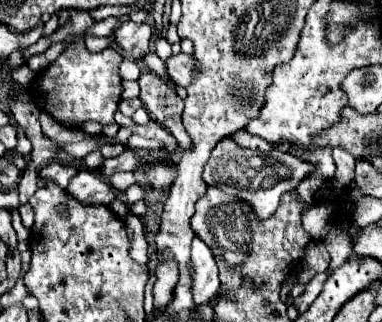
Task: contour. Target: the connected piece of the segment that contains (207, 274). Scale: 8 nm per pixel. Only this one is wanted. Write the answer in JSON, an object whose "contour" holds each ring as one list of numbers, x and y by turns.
{"contour":[[194,237,192,241,192,281,196,305,210,301,220,289,218,263,210,247,200,237]]}

